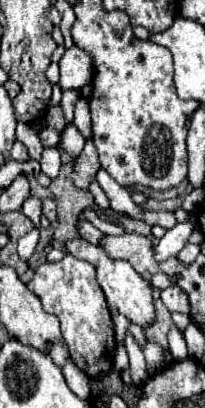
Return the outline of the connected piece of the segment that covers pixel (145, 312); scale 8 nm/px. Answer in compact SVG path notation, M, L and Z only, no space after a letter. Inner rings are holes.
M74 239L66 243L66 251L72 253L78 259L84 259L88 263L92 263L96 267L96 275L98 275L98 285L102 287L106 301L110 305L110 309L114 309L116 313L122 313L130 323L136 323L140 327L150 327L156 321L156 309L152 303L152 291L146 279L142 279L134 267L128 261L114 261L106 255L106 251L100 245L90 245L84 239Z

